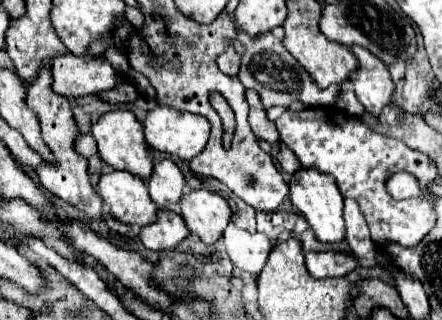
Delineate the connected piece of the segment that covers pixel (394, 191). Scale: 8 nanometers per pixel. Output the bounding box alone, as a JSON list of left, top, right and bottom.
[387,172,423,198]

